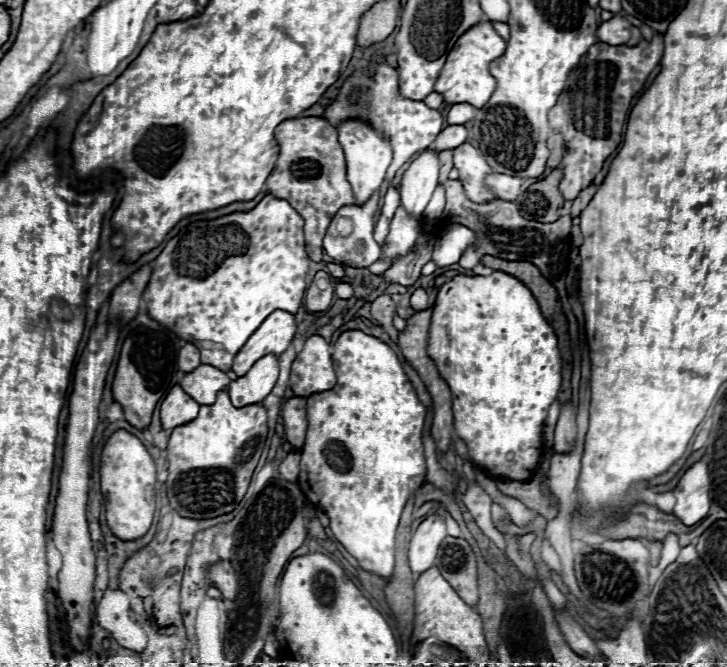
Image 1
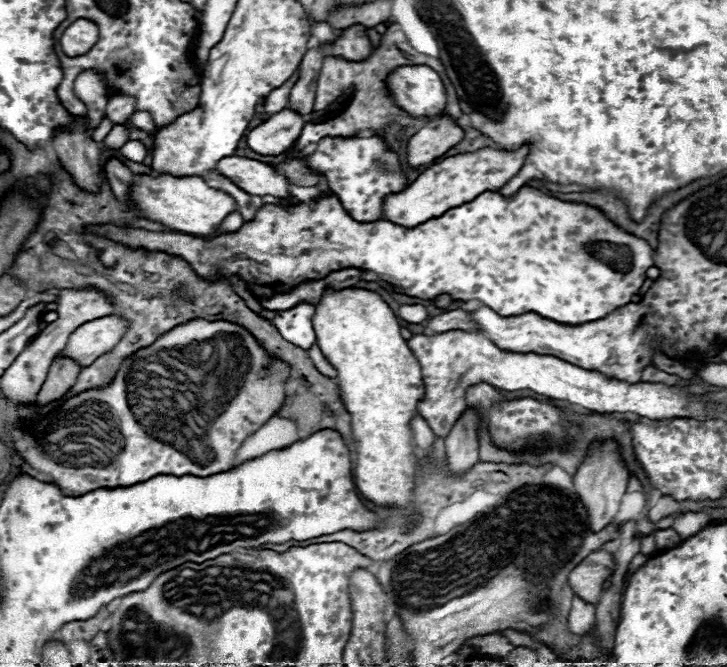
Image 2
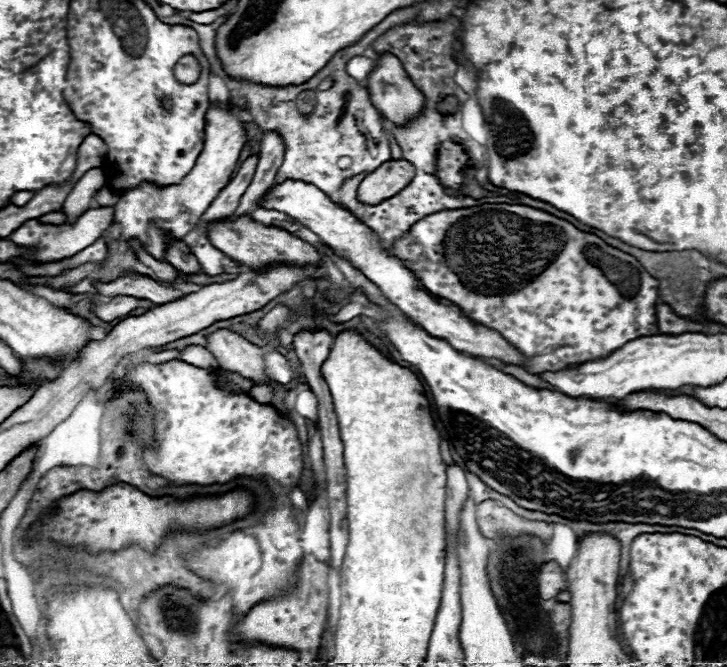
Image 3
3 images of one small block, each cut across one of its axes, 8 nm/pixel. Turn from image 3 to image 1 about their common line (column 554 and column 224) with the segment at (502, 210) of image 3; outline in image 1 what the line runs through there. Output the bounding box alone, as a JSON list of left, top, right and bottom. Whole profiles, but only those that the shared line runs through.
[144,196,308,354]

